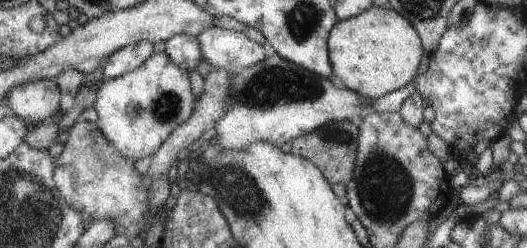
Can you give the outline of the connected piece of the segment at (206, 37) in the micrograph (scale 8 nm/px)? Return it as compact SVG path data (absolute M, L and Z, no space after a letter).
M212 24L197 35L203 59L216 68L249 68L274 53L267 44L259 44L244 32Z

